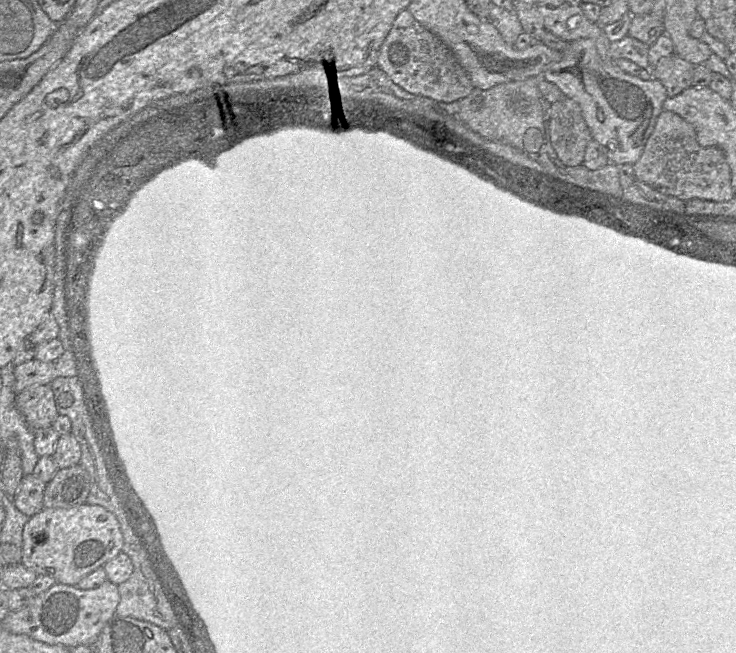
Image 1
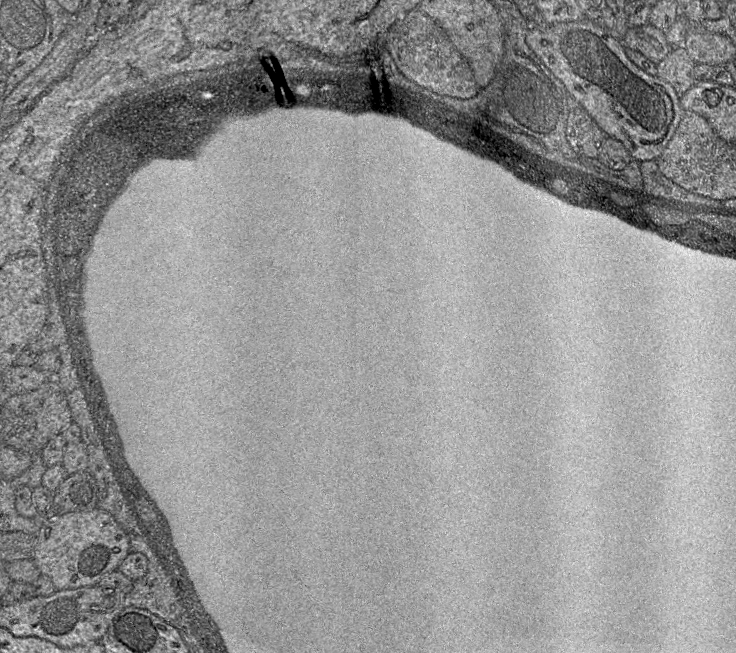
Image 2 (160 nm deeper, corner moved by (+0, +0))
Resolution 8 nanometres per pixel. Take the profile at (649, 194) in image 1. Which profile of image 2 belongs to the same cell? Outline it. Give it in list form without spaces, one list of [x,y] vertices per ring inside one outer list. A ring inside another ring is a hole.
[[[656,159],[641,161],[640,169],[643,189],[649,194],[720,207],[716,199],[690,192],[668,179],[660,171]]]

